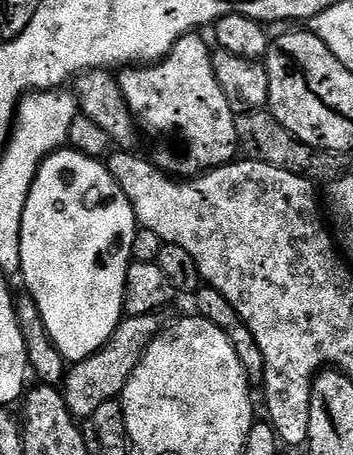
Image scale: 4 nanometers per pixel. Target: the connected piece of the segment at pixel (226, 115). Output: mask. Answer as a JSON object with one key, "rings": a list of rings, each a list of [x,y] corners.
{"rings":[[[197,33],[184,35],[160,63],[129,65],[117,75],[117,83],[134,120],[144,134],[146,131],[154,139],[151,162],[166,175],[182,181],[234,162],[239,155],[237,116],[233,114],[231,105],[227,105],[223,89],[219,89],[219,81],[213,68],[213,51],[199,36]]]}

